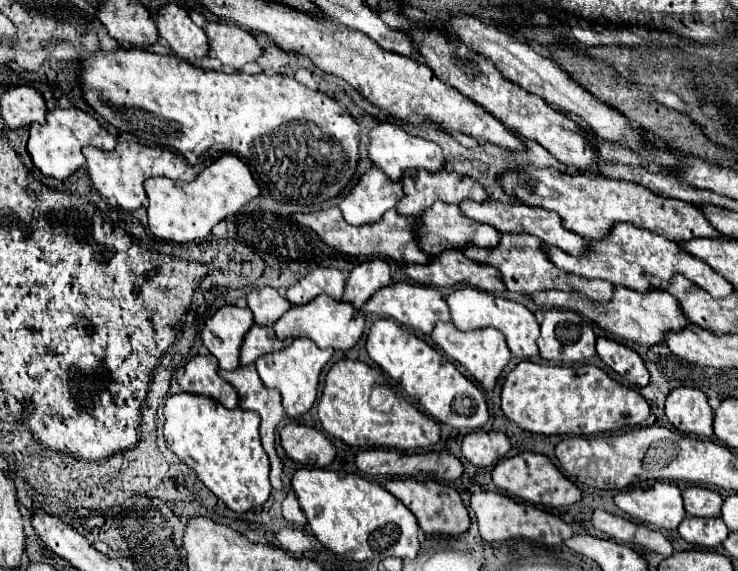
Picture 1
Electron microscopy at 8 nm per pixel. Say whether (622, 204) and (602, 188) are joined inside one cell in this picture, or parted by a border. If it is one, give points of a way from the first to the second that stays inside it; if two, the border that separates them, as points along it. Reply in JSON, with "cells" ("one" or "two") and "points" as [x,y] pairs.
{"cells":"one","points":[[614,203]]}

